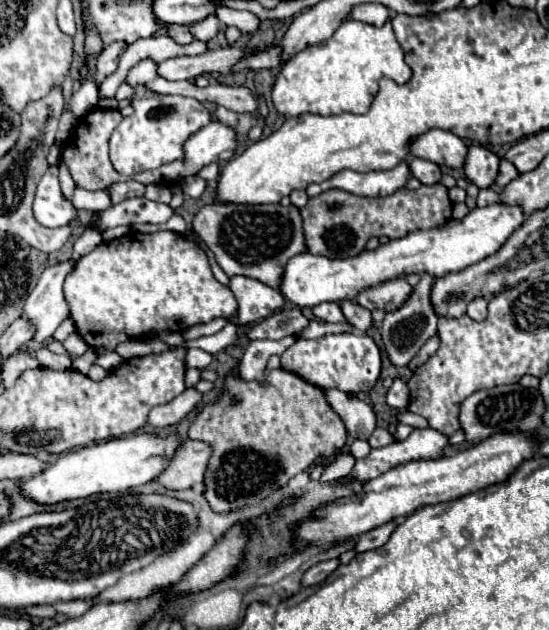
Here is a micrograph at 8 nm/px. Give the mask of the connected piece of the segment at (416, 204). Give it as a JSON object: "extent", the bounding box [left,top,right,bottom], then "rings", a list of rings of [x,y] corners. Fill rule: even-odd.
{"extent":[301,183,453,257],"rings":[[[441,183],[421,185],[417,191],[399,189],[387,197],[357,197],[353,193],[331,189],[317,197],[301,209],[307,251],[325,257],[351,257],[365,249],[369,237],[389,237],[397,239],[417,229],[431,229],[443,225],[451,219],[453,203],[449,199],[449,189]]]}

